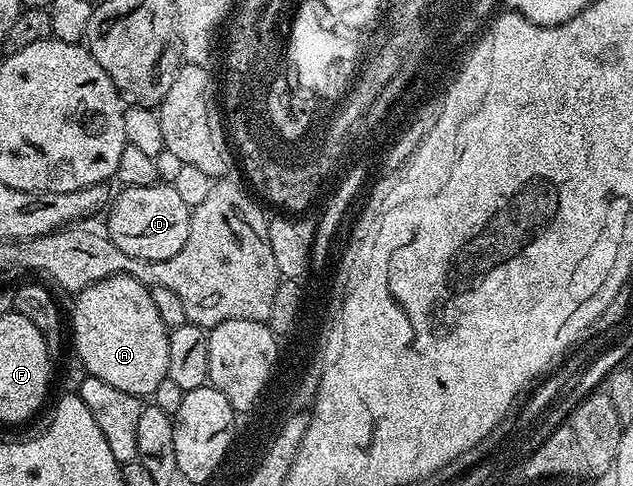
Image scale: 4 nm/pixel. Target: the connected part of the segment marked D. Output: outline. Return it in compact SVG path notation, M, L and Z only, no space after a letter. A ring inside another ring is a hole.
M162 181L148 187L123 187L114 196L107 215L106 234L129 257L141 257L149 261L165 261L185 245L191 232L192 208L181 201L177 189Z

